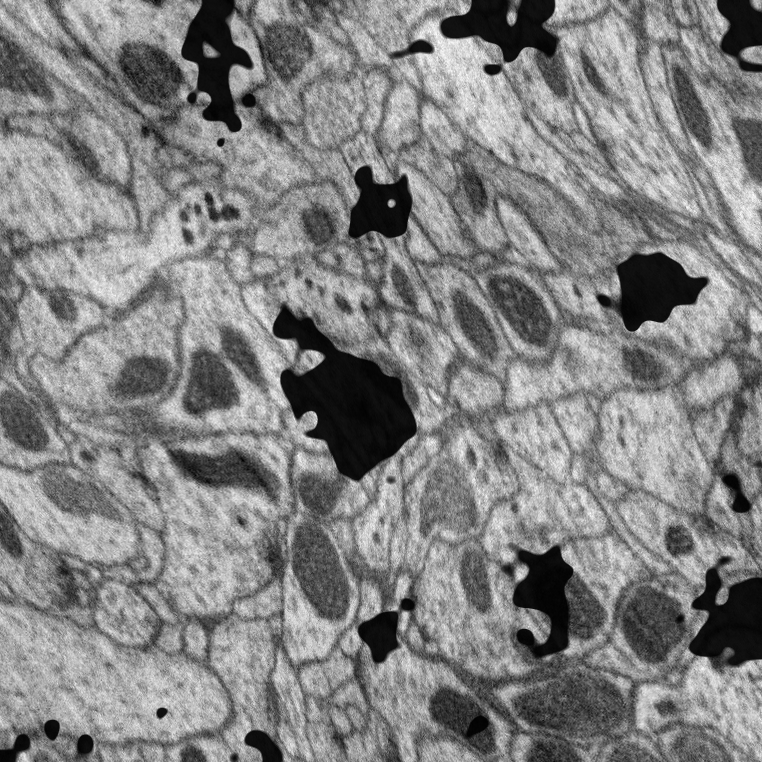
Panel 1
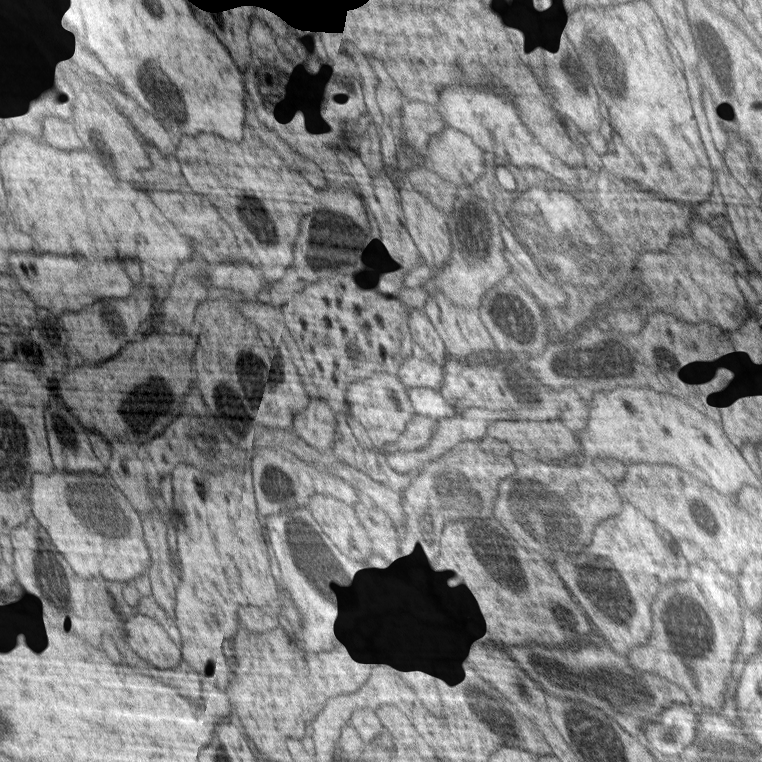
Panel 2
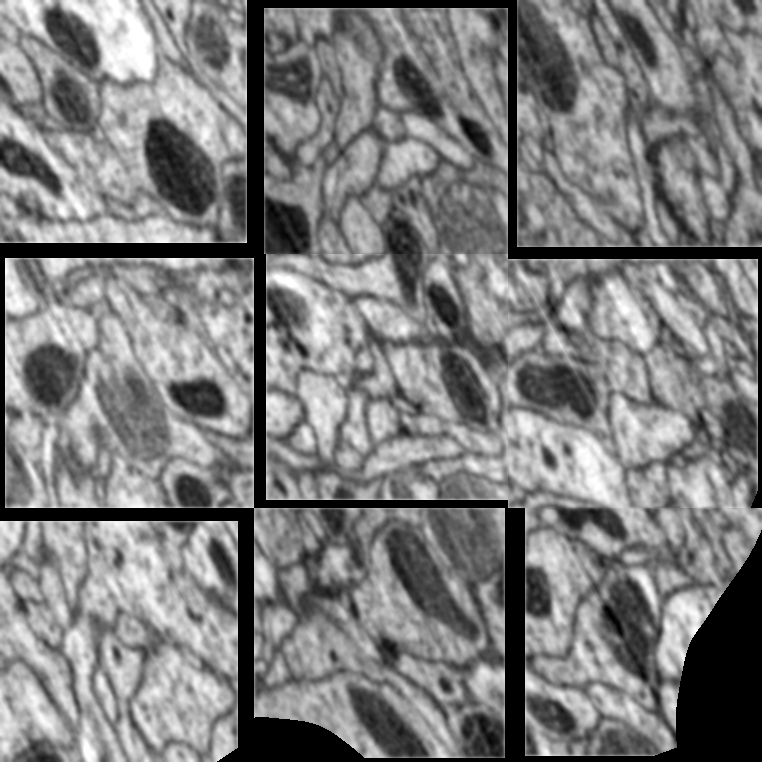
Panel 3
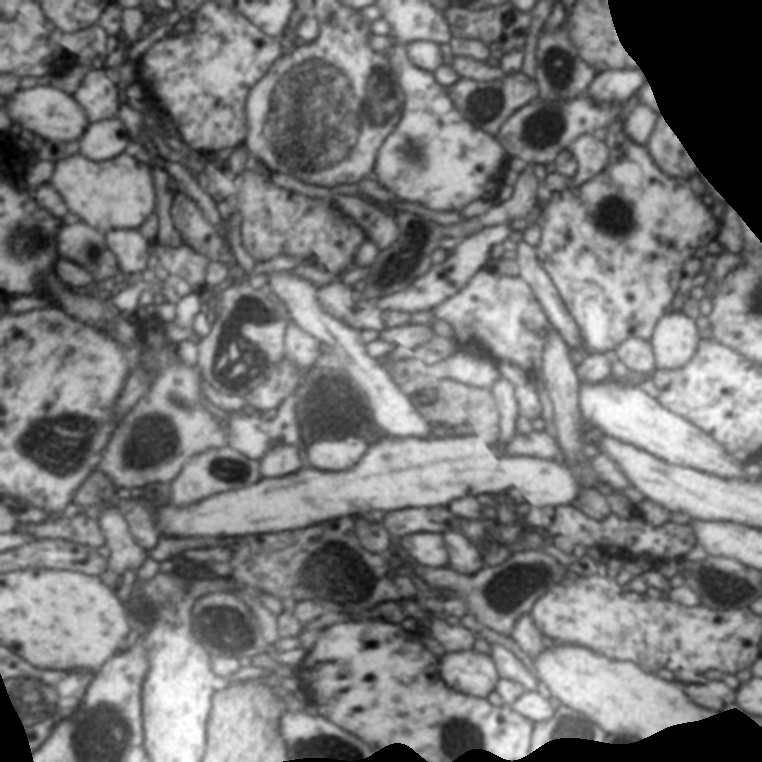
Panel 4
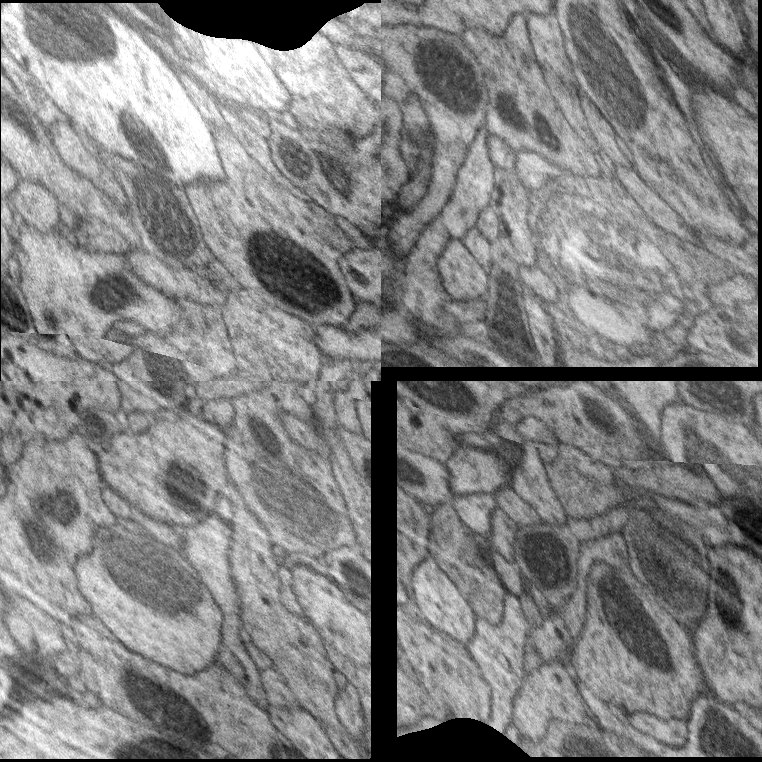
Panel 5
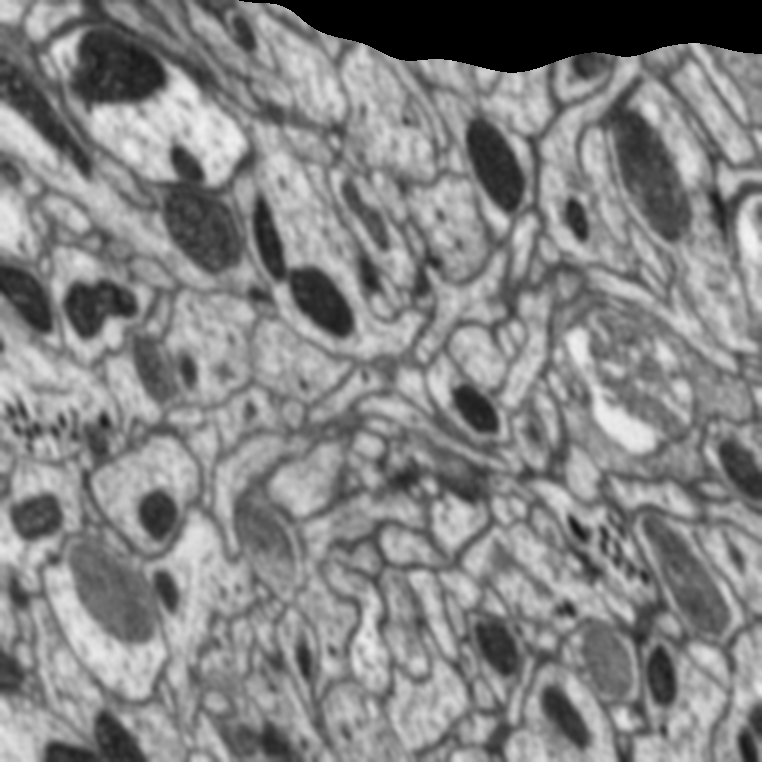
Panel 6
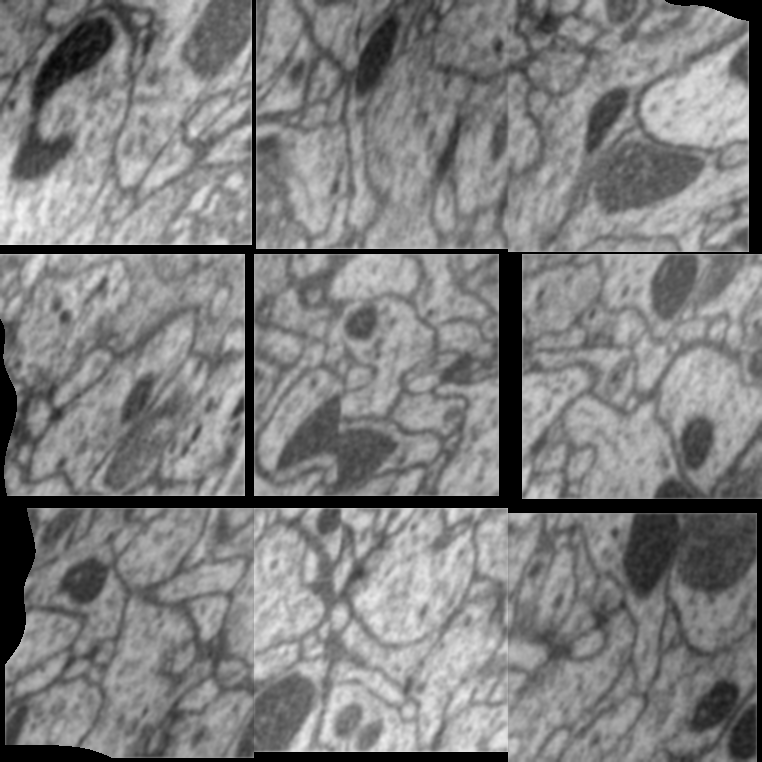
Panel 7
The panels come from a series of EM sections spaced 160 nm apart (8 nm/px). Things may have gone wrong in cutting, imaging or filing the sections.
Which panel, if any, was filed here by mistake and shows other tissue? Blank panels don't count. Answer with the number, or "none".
4

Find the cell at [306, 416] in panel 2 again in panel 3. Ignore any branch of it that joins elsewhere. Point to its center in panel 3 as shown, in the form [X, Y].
[282, 413]

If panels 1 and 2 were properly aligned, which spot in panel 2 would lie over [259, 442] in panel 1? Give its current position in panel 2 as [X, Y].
[236, 457]

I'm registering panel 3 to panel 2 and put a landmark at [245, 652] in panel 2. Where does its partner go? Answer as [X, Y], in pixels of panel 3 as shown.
[126, 656]

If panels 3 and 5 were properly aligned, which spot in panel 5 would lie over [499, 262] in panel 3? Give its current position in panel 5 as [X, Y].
[594, 284]

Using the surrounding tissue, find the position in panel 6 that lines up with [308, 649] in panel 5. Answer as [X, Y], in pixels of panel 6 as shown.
[233, 686]

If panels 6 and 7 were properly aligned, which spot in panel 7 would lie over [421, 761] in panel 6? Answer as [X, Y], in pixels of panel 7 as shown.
[417, 653]

